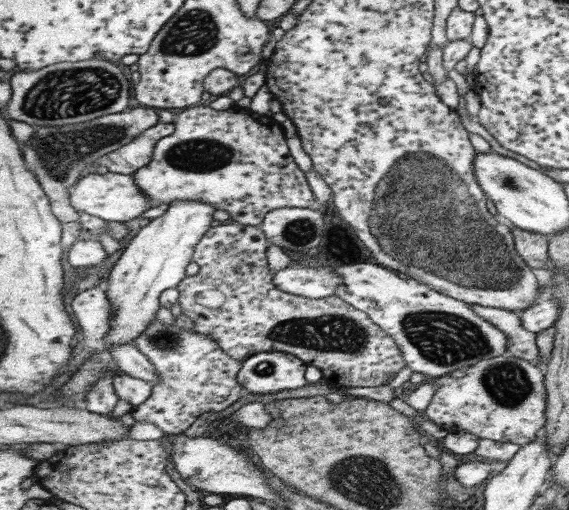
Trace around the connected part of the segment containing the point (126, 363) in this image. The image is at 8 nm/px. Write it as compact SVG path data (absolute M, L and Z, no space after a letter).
M118 344L110 350L118 371L127 373L135 378L141 378L153 384L159 381L159 370L149 358L140 352L133 344Z

